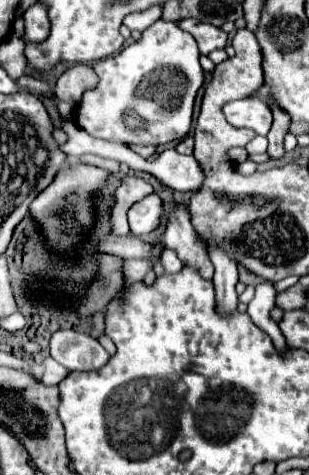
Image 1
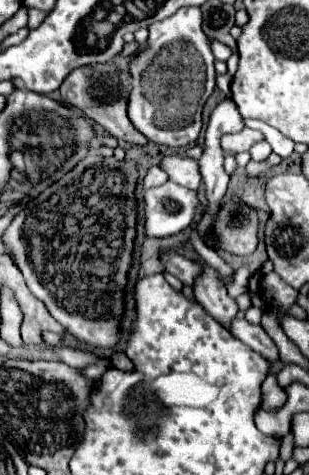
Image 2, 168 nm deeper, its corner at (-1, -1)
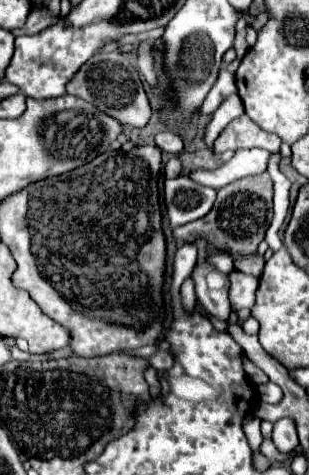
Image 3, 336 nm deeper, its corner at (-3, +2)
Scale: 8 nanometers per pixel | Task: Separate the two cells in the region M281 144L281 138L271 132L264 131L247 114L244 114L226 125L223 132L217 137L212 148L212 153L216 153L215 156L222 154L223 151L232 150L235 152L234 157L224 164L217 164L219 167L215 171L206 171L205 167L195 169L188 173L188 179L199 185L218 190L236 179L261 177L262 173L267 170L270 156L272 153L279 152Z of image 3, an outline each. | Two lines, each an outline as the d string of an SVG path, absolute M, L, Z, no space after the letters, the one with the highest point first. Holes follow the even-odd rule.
M244 114L226 125L214 142L212 153L218 156L223 151L263 148L271 153L279 152L282 139L271 132L264 131L252 119Z
M263 148L238 149L234 157L226 163L217 164L215 171L206 171L205 167L188 173L199 185L218 190L236 179L261 177L266 172L272 153Z

